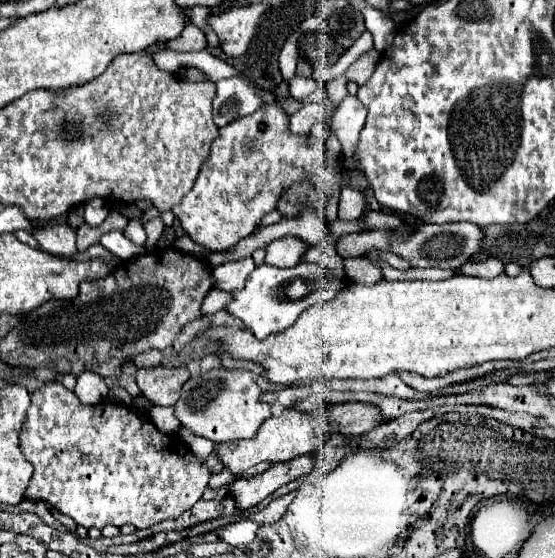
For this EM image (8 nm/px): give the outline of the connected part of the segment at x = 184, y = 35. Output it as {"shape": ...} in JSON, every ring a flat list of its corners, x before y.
{"shape":[[187,24,177,38,167,42,167,48,175,52,201,52,207,48,207,38,197,26]]}

